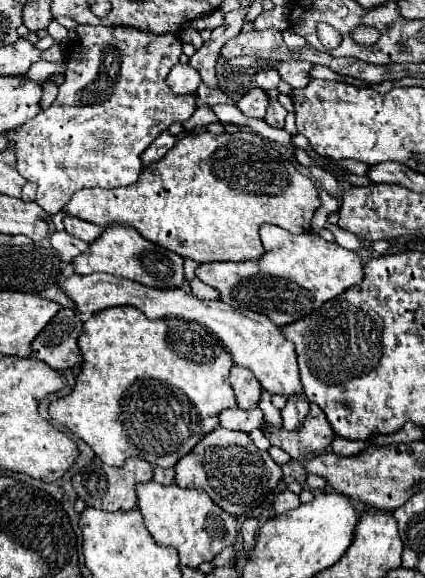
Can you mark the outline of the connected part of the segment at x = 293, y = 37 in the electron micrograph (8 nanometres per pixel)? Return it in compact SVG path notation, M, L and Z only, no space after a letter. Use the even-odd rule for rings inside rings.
M284 29L284 31L282 31L282 37L284 37L284 41L286 41L286 45L288 45L290 49L298 49L298 47L306 47L306 45L308 45L308 41L306 41L304 37L292 33L290 29Z

